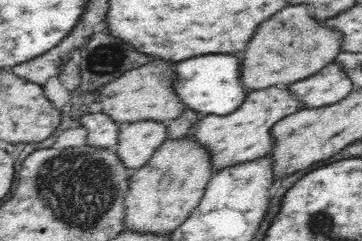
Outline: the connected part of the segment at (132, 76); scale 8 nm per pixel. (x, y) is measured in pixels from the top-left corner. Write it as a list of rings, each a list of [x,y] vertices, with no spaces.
[[[160,62],[160,64],[146,64],[136,70],[128,70],[124,76],[116,78],[114,82],[105,84],[99,90],[98,100],[102,104],[102,112],[108,114],[112,121],[118,124],[128,124],[137,121],[163,121],[179,119],[188,109],[184,101],[172,90],[174,82],[174,62]]]

